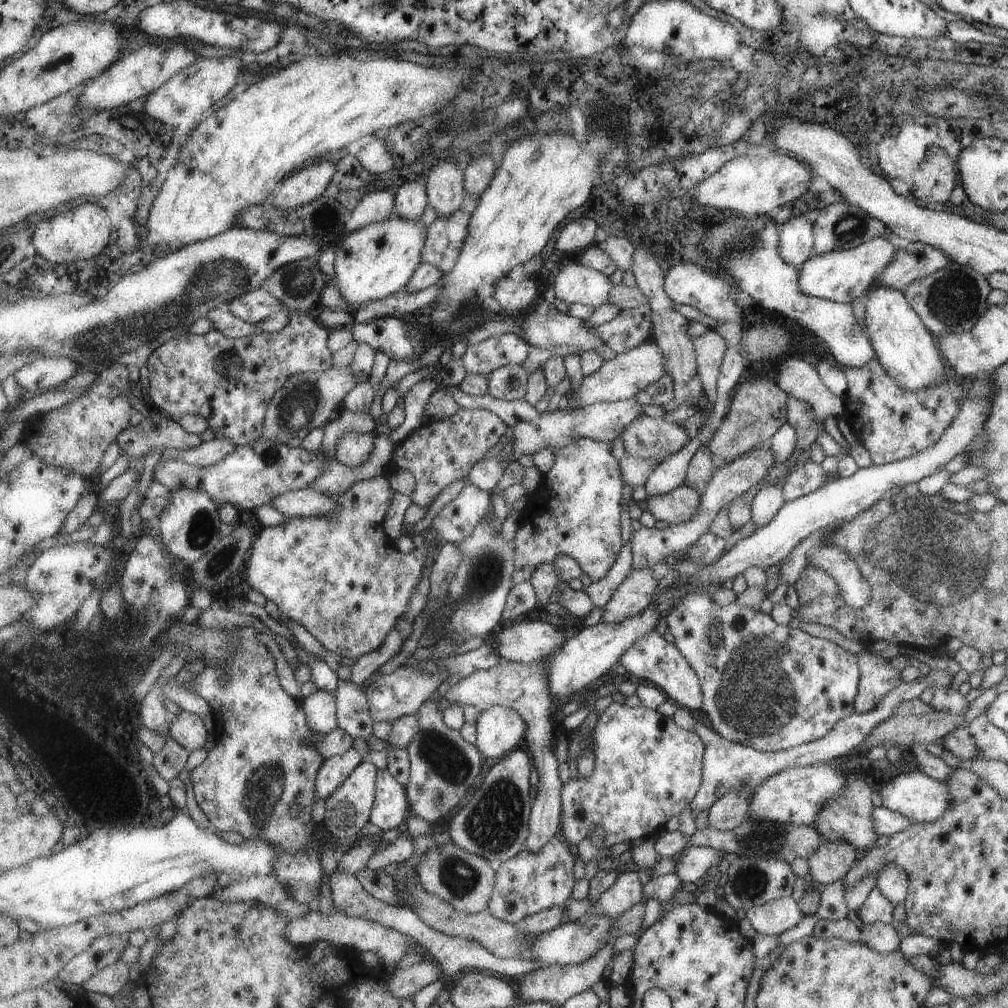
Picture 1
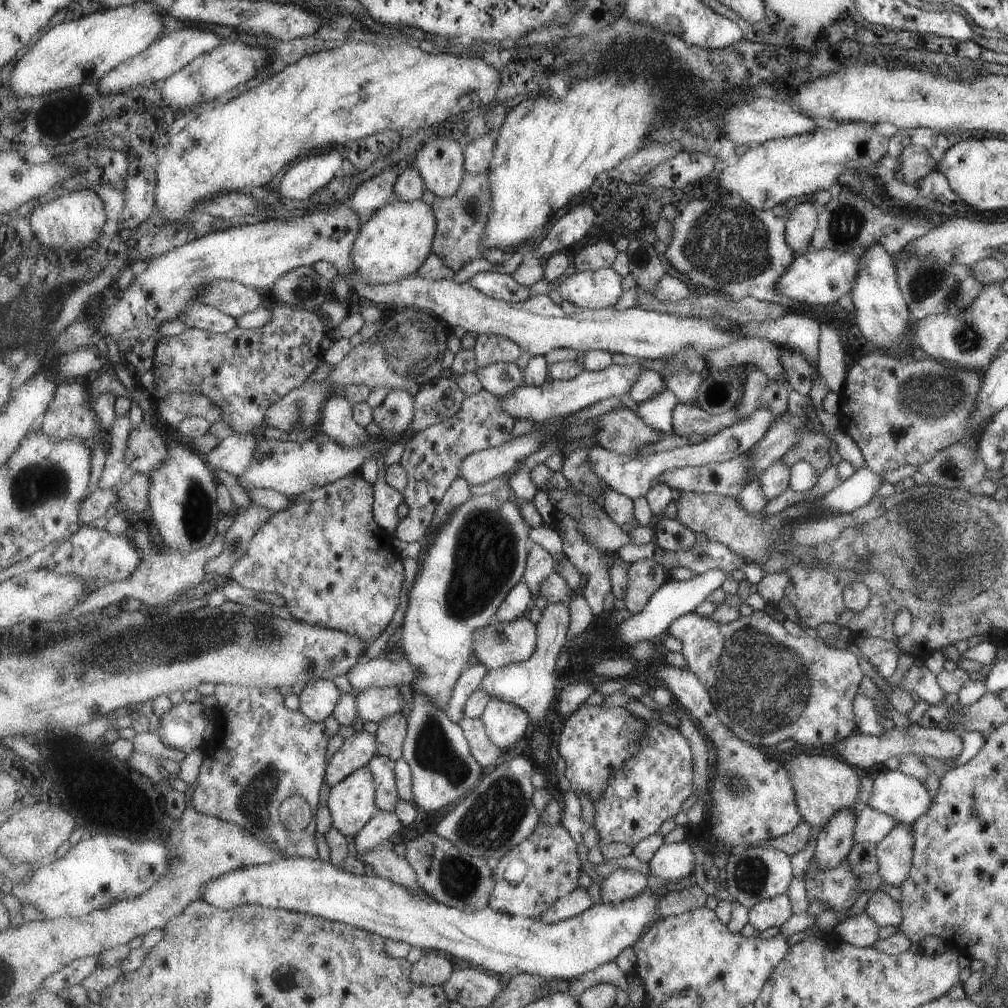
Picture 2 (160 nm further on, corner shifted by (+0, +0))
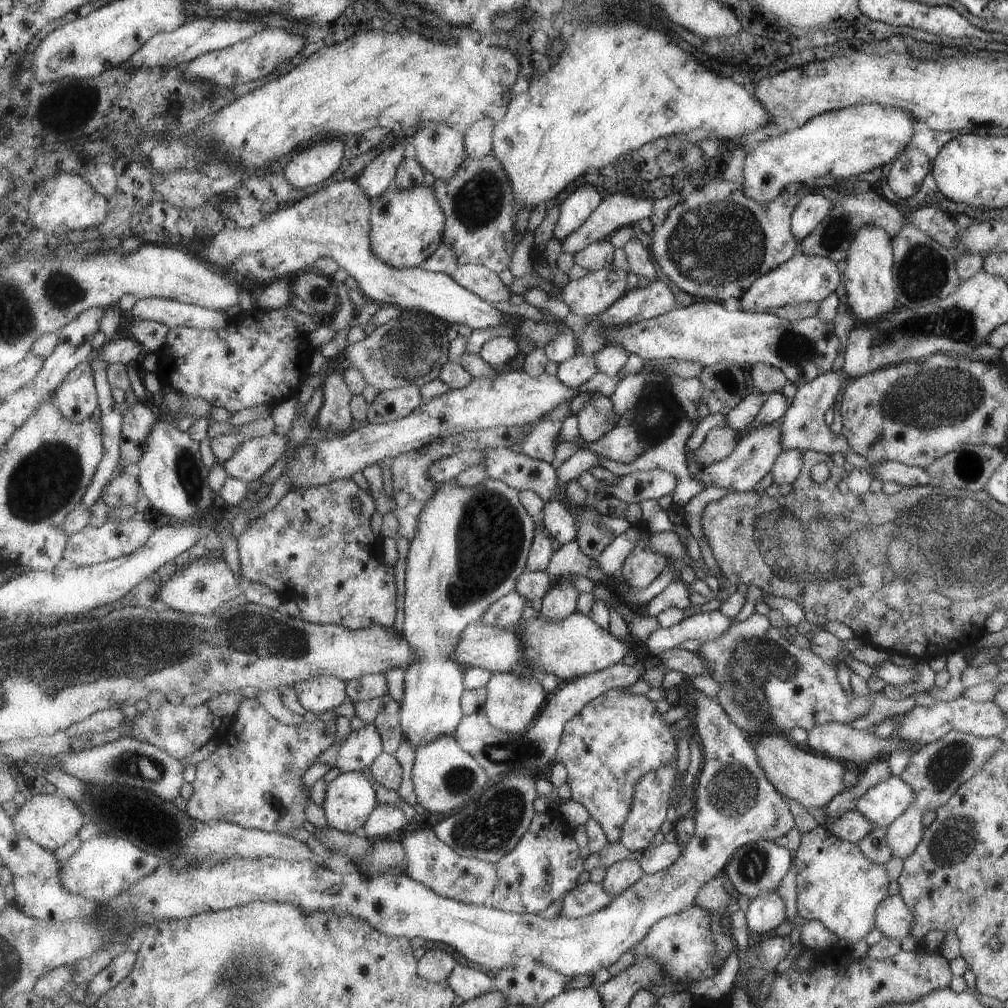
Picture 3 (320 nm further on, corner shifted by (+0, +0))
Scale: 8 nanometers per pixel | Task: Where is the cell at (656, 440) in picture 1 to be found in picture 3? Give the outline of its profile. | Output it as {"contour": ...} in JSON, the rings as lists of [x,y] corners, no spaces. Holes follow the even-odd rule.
{"contour":[[[598,392],[587,394],[590,399],[577,414],[579,435],[583,440],[593,442],[603,438],[605,433],[624,421],[616,416],[611,396],[603,396]]]}

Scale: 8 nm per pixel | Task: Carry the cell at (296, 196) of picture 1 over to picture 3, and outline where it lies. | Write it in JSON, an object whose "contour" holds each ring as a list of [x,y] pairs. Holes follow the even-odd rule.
{"contour":[[[335,137],[299,152],[286,164],[286,177],[298,189],[327,181],[341,168],[345,147],[346,143]]]}

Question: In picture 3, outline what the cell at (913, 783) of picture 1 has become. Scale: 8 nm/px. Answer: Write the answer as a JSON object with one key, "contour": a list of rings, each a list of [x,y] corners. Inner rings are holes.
{"contour":[[[898,776],[884,778],[856,801],[856,812],[875,827],[891,825],[910,805],[914,792]]]}

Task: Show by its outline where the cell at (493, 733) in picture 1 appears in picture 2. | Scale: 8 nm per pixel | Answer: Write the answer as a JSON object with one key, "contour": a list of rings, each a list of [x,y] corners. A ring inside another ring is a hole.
{"contour":[[[493,697],[482,714],[489,738],[503,750],[525,736],[532,716],[515,703]]]}

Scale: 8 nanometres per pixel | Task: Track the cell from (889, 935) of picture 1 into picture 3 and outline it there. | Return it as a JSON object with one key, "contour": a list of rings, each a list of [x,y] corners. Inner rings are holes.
{"contour":[[[817,826],[810,832],[802,834],[799,847],[794,851],[793,858],[796,875],[797,912],[804,921],[814,919],[844,943],[855,945],[874,927],[876,910],[887,897],[887,871],[885,864],[874,864],[860,852],[857,844],[849,843],[831,835],[823,826]]]}

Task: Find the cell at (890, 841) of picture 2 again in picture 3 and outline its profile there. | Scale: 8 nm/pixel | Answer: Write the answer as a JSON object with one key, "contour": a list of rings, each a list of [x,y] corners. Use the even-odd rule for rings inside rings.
{"contour":[[[950,730],[941,738],[923,745],[911,754],[898,777],[908,783],[914,792],[914,797],[904,812],[896,817],[891,825],[885,827],[886,845],[891,849],[893,856],[903,861],[915,850],[923,836],[925,827],[923,821],[926,817],[930,817],[928,811],[935,812],[939,806],[944,805],[959,786],[977,774],[992,755],[1002,748],[1002,744],[1005,743],[998,737],[981,737]]]}

